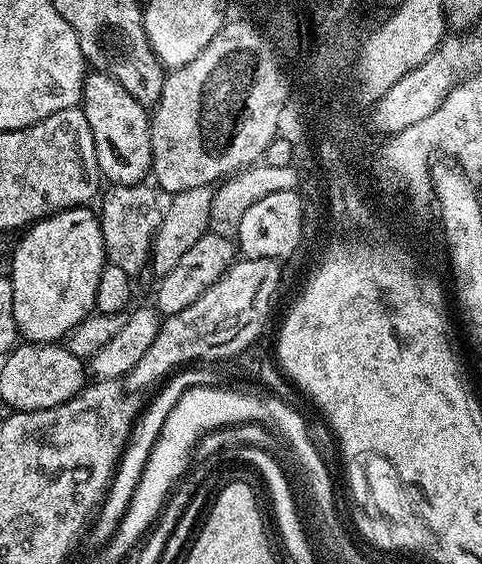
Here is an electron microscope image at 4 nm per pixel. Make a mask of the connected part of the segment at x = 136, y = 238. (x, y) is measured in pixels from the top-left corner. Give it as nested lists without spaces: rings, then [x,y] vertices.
[[[147,183],[131,184],[130,186],[117,184],[108,191],[103,193],[102,199],[99,201],[100,208],[98,207],[104,255],[107,263],[126,270],[126,274],[130,277],[139,277],[139,272],[143,268],[145,271],[149,267],[152,240],[160,228],[162,200],[160,204],[159,198],[161,199],[161,197],[158,195],[157,189]]]

